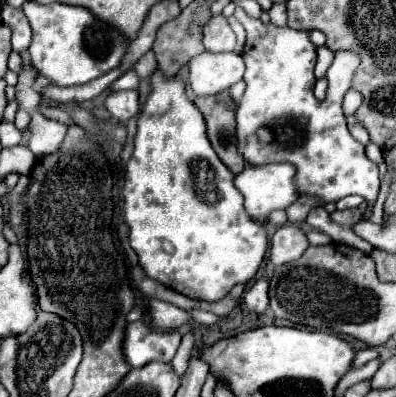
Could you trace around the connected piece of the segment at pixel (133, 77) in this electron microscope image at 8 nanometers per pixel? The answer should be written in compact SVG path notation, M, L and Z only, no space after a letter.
M129 70L127 74L123 74L117 82L111 84L111 90L131 90L131 88L137 88L139 86L139 76L135 70Z

